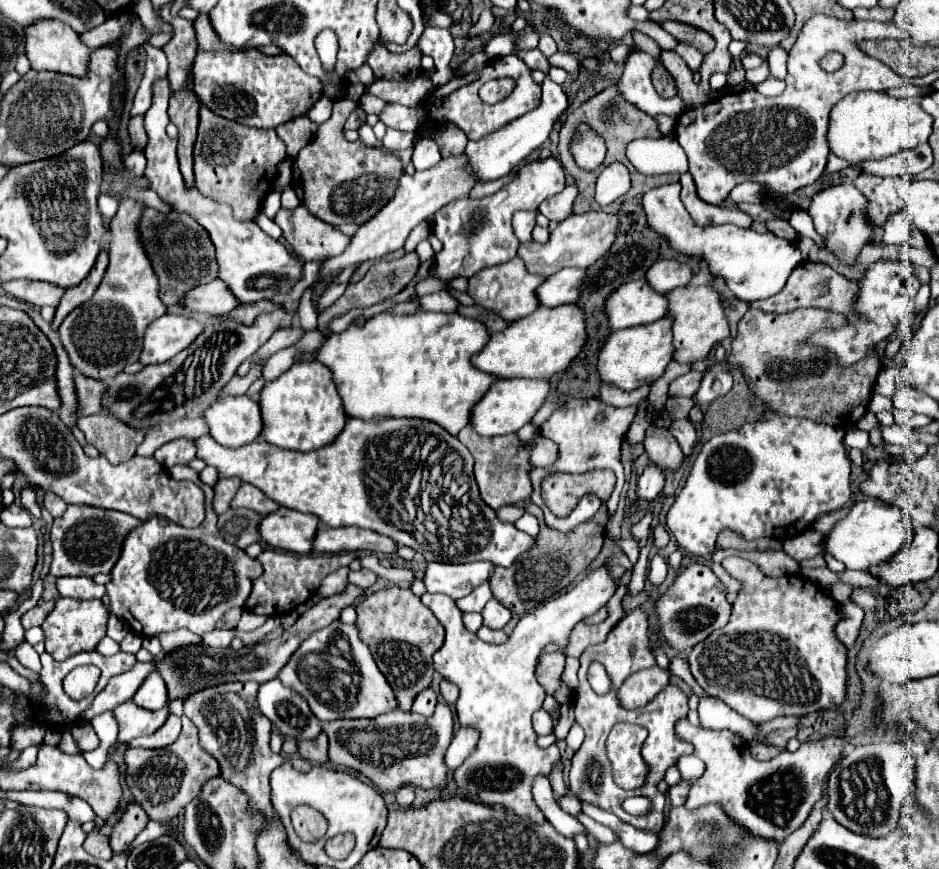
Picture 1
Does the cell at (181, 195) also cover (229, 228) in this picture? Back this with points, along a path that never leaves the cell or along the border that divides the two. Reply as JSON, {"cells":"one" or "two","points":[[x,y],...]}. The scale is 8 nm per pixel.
{"cells":"one","points":[[227,228]]}

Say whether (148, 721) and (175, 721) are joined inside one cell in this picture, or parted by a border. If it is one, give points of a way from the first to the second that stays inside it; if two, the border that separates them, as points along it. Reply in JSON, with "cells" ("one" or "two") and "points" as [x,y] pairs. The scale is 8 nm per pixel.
{"cells":"two","points":[[127,744],[135,738],[154,734],[159,728],[163,727],[163,724],[165,724],[170,715]]}

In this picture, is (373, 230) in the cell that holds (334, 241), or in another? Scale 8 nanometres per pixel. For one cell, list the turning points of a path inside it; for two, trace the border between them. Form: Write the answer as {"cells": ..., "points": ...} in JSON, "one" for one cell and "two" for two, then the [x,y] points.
{"cells":"two","points":[[326,259],[328,259],[328,257],[340,256],[347,249],[347,246],[349,246],[349,244],[351,243],[352,237]]}

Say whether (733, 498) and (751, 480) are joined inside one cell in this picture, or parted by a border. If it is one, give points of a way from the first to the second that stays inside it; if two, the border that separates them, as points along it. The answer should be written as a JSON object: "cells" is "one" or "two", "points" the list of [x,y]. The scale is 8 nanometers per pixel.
{"cells":"one","points":[[736,502]]}

